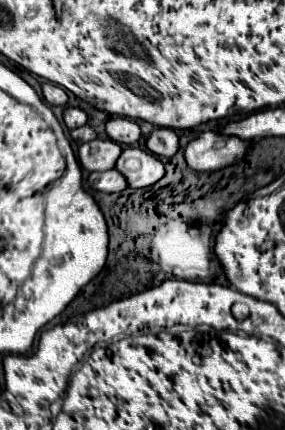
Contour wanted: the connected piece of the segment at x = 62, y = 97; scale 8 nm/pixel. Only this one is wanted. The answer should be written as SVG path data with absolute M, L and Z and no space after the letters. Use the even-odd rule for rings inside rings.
M48 82L42 84L42 94L50 106L66 106L68 104L68 94L56 84L48 84Z

